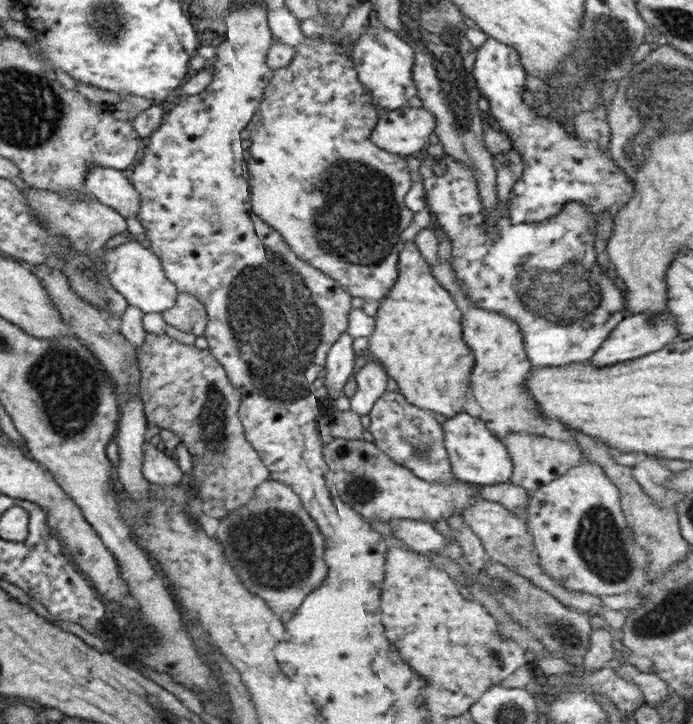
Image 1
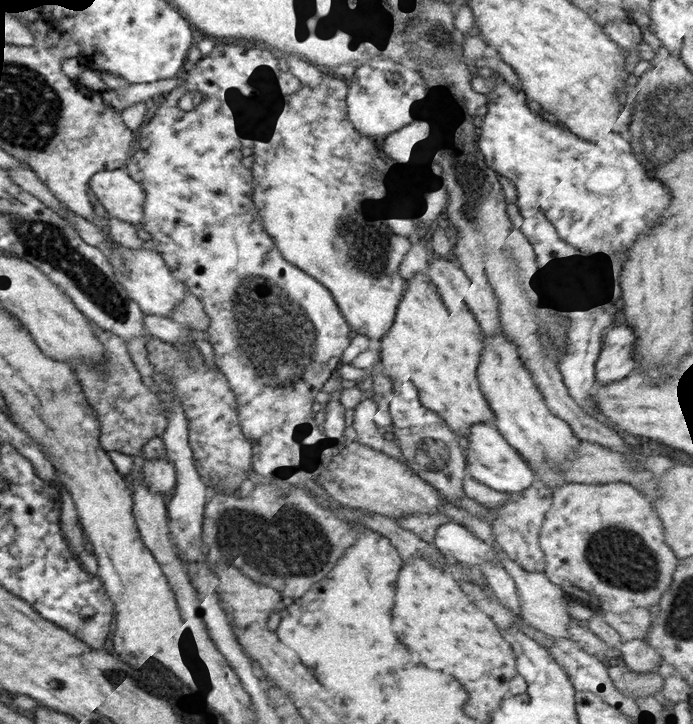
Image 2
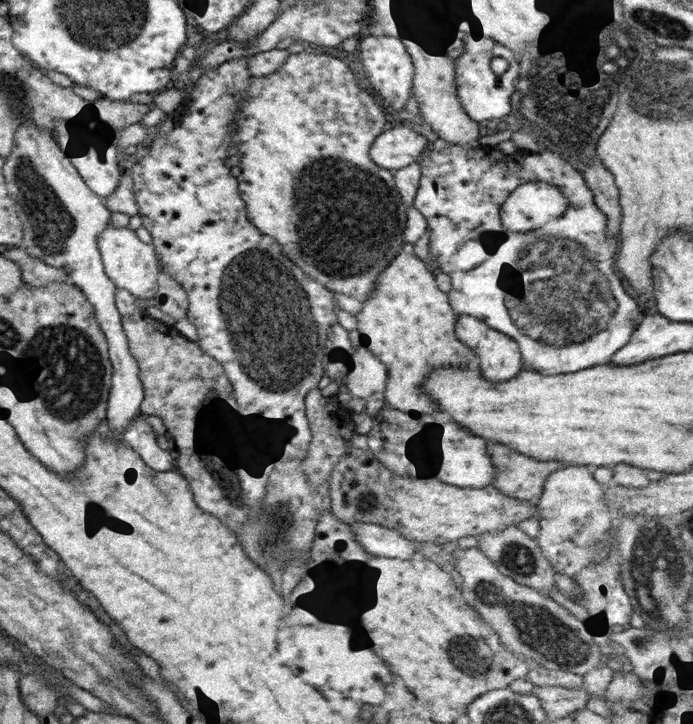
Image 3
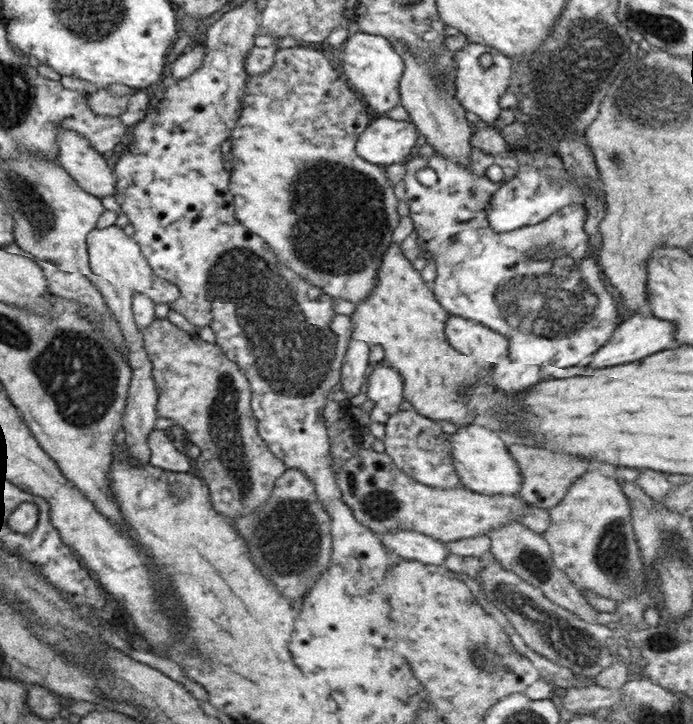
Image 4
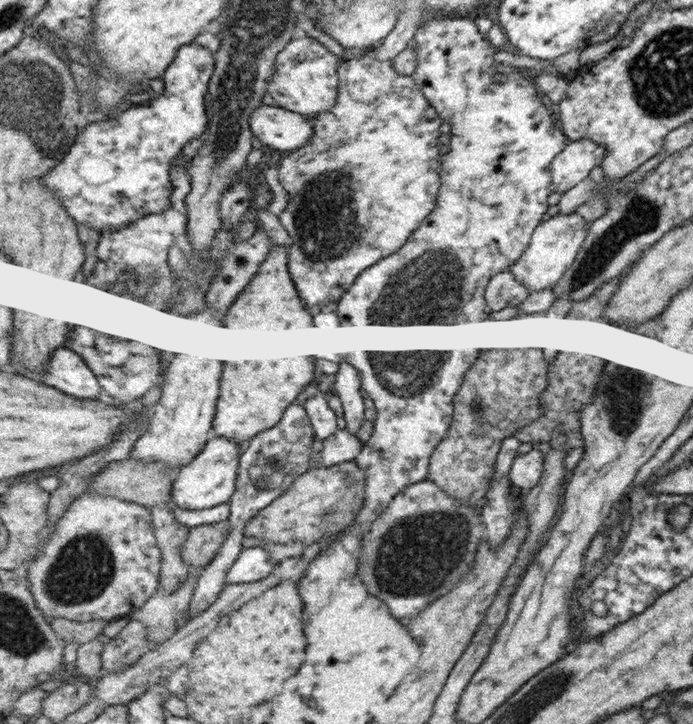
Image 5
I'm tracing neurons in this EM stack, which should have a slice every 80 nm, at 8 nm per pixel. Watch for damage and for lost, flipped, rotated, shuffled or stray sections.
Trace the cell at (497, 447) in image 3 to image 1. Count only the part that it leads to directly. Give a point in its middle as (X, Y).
(536, 461)

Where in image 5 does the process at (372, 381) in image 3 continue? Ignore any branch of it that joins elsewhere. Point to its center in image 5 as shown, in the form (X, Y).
(323, 420)

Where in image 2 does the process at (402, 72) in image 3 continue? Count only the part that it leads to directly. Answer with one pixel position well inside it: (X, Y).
(385, 95)

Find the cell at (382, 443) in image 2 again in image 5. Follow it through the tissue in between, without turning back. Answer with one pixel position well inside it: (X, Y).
(341, 447)

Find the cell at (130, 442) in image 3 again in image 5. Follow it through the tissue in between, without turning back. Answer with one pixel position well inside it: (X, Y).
(525, 473)

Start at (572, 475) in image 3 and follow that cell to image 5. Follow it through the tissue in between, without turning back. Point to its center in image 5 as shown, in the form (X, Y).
(103, 560)

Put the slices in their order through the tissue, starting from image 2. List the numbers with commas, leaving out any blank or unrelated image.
2, 5, 1, 4, 3

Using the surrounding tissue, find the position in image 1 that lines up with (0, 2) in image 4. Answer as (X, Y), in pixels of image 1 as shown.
(16, 16)

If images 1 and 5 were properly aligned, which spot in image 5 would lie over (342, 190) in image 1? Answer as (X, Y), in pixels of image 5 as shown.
(349, 190)

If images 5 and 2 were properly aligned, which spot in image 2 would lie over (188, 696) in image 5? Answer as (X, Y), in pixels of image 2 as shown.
(508, 672)

